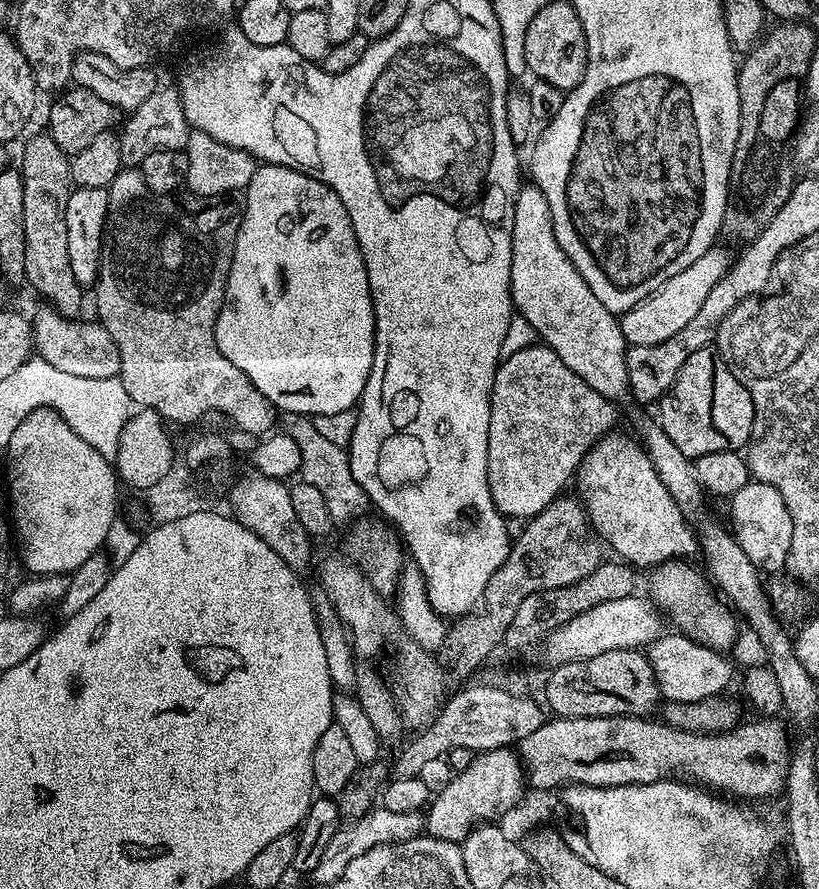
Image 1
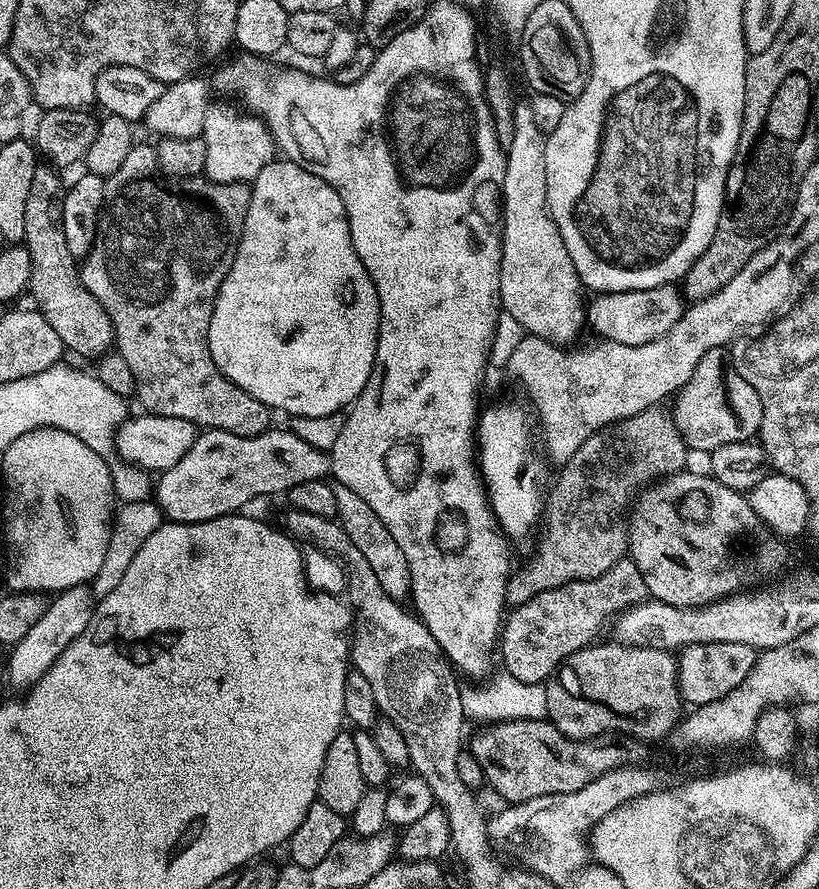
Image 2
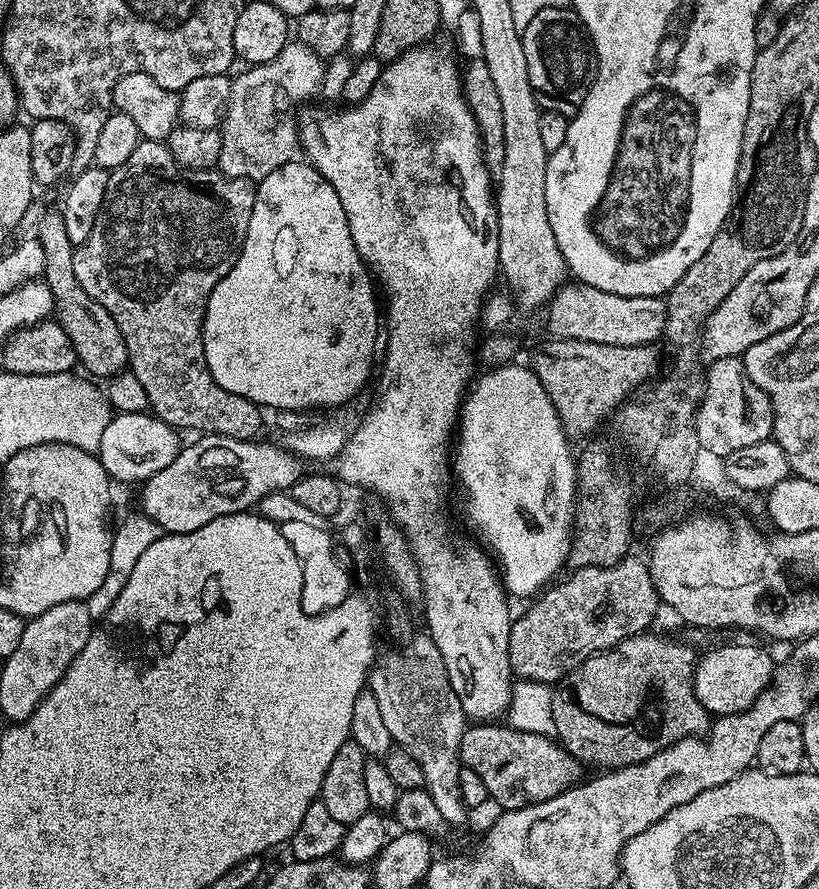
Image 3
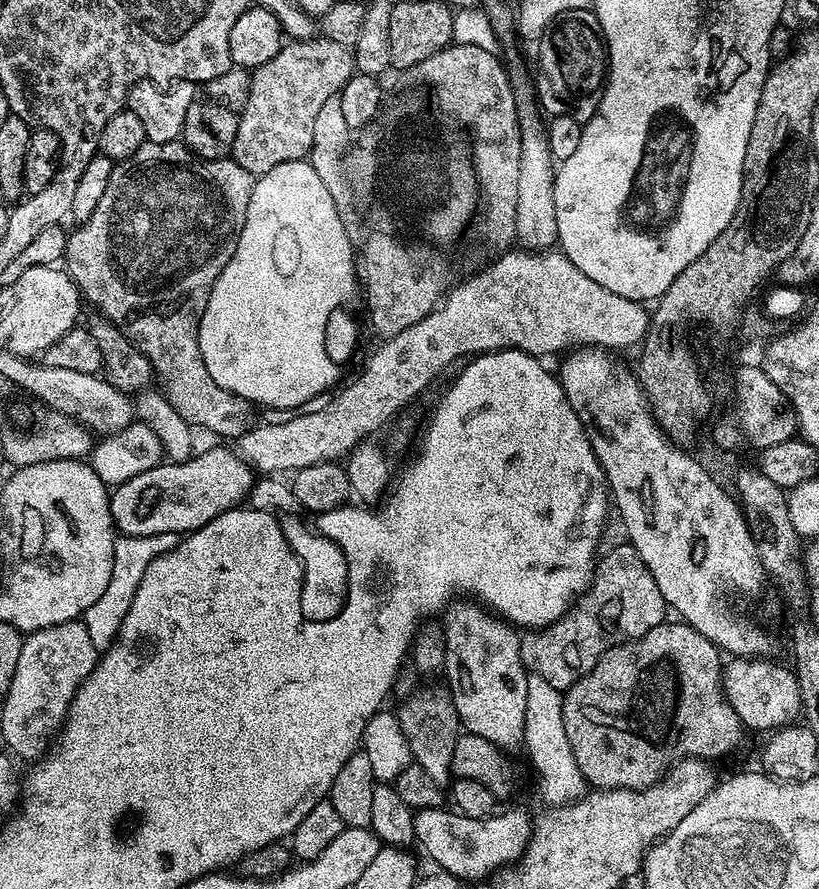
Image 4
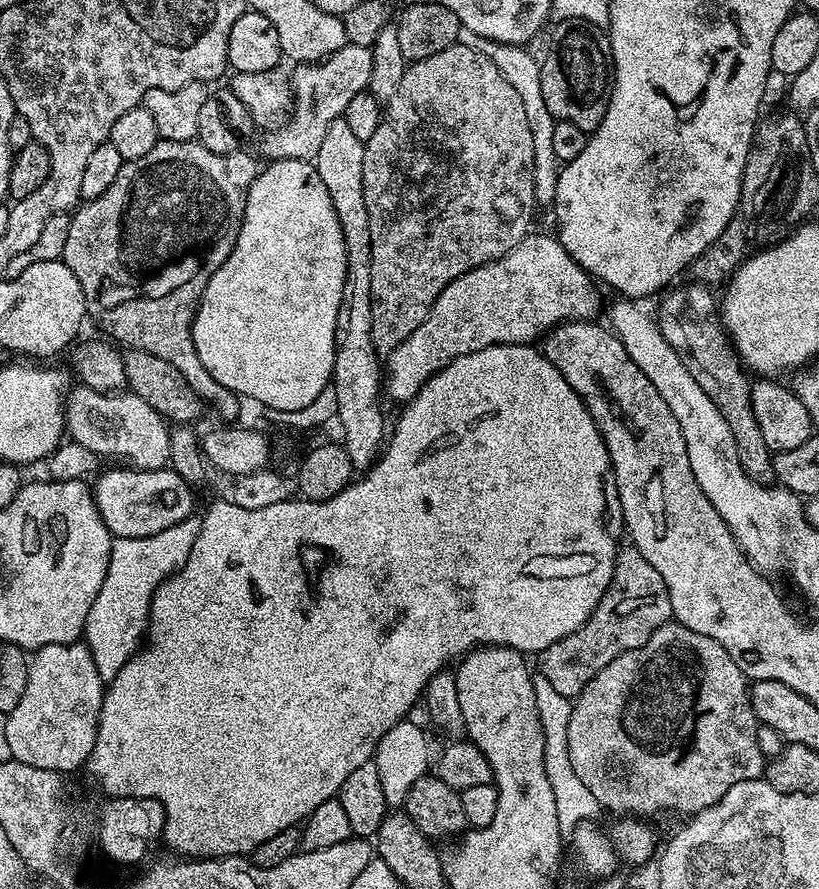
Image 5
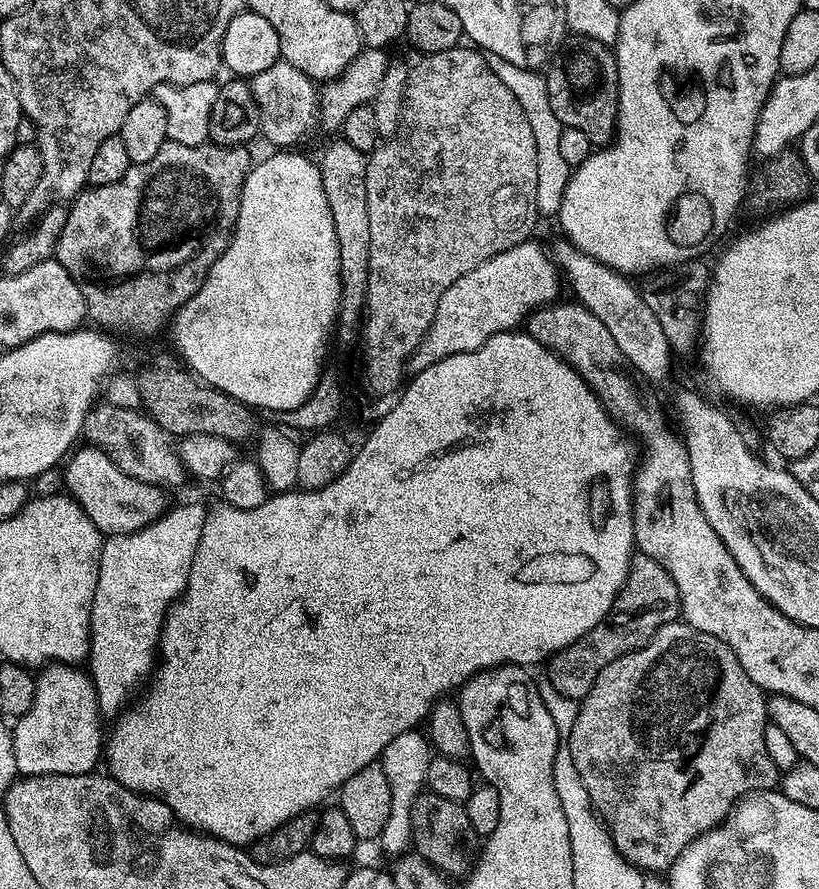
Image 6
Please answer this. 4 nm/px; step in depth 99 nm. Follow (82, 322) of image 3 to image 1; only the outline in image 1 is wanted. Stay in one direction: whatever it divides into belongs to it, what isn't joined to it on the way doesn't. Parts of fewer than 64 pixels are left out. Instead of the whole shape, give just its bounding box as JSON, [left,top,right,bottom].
[18,134,85,318]

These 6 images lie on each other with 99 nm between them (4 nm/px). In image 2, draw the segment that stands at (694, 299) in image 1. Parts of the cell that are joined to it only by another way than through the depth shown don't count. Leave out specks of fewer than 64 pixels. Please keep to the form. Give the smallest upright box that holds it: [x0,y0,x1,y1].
[586,284,686,346]

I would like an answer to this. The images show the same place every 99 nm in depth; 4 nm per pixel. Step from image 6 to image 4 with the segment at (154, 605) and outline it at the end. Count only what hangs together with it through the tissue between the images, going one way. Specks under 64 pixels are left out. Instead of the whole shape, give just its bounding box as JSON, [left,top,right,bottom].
[82,532,178,650]

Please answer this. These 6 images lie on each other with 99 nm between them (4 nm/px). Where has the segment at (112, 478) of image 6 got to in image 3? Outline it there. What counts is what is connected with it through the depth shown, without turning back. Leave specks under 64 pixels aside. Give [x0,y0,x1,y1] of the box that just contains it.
[140,434,302,533]

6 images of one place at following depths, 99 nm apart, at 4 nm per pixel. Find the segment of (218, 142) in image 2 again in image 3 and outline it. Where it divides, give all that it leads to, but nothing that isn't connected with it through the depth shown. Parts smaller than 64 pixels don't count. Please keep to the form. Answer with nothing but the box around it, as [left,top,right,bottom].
[218,42,325,182]

